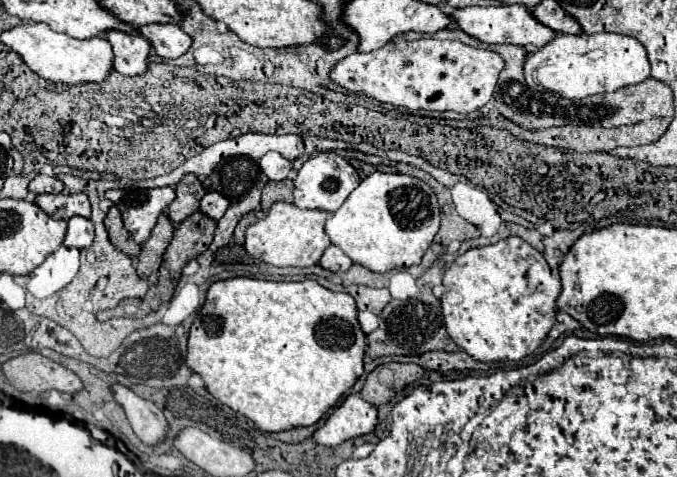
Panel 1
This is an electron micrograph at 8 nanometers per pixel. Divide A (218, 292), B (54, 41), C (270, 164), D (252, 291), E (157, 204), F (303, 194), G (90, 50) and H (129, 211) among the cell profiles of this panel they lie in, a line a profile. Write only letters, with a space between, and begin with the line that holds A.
A D
B G
C
E H
F

